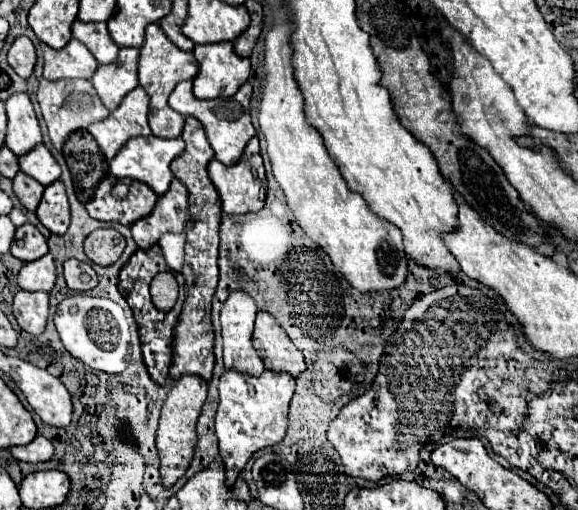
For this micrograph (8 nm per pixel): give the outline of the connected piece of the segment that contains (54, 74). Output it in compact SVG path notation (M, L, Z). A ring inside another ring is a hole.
M70 39L70 43L62 49L52 49L46 43L42 43L42 51L44 51L44 79L50 81L72 77L90 79L98 67L94 55L84 47L84 43L76 39Z

